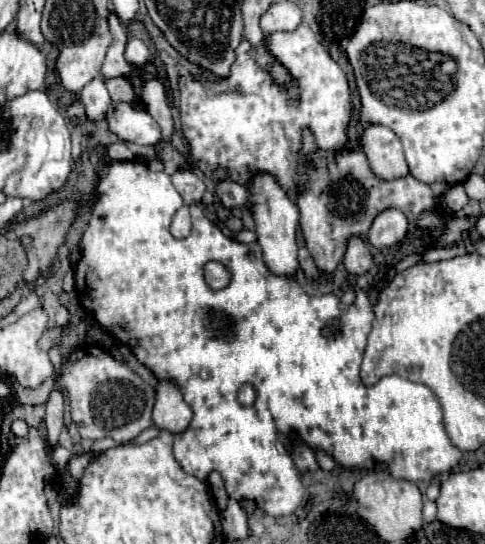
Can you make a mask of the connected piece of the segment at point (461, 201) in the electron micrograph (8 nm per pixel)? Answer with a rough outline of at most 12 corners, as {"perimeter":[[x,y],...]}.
{"perimeter":[[453,185],[447,193],[449,209],[459,211],[467,205],[461,185]]}

